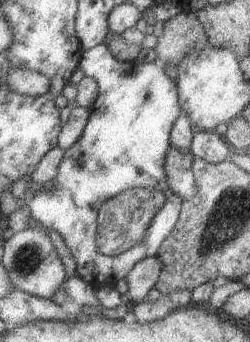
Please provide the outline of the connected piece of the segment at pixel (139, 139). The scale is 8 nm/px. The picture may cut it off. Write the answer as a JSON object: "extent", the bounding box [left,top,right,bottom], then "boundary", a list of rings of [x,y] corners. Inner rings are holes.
{"extent":[29,43,186,288],"boundary":[[[104,43],[91,51],[85,51],[80,68],[86,77],[78,85],[79,93],[76,101],[78,106],[92,110],[89,125],[81,140],[66,151],[57,177],[40,187],[29,207],[33,218],[45,228],[59,232],[78,262],[78,272],[83,277],[98,282],[99,284],[95,286],[99,288],[103,285],[116,285],[119,280],[127,279],[137,264],[147,258],[158,256],[167,238],[177,229],[186,199],[171,190],[174,186],[170,183],[167,164],[170,151],[174,148],[172,133],[175,124],[184,114],[184,109],[178,83],[167,74],[167,70],[159,60],[149,64],[126,62],[114,56],[108,44]],[[137,187],[151,187],[169,192],[168,204],[163,210],[165,216],[161,222],[157,218],[155,224],[155,244],[151,246],[141,243],[131,251],[125,252],[123,256],[106,256],[98,246],[99,212],[110,199]]]}

